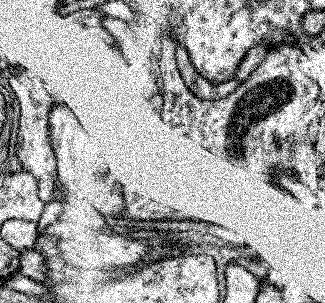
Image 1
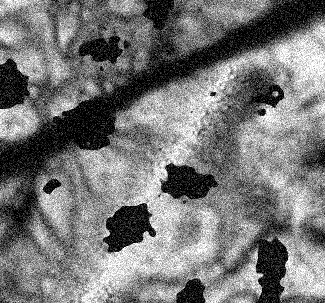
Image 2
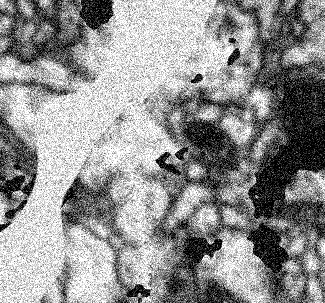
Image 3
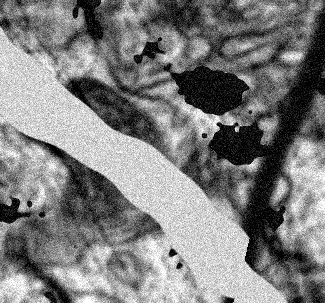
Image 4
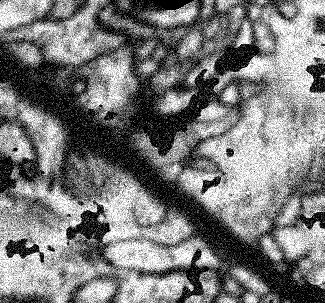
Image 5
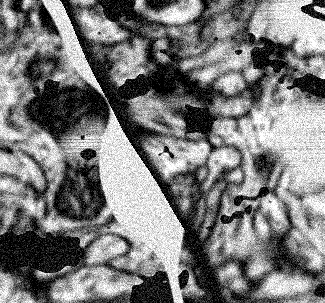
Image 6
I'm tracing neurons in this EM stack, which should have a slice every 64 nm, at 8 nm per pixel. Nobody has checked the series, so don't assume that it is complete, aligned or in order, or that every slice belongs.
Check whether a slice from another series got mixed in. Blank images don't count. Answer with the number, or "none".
3

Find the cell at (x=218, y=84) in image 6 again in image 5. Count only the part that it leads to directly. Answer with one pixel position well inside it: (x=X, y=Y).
(x=210, y=113)

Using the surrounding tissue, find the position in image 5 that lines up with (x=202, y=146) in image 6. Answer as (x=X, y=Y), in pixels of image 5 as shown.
(x=168, y=169)

